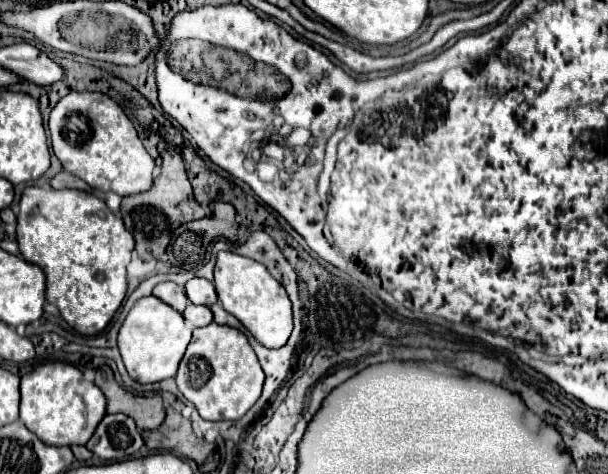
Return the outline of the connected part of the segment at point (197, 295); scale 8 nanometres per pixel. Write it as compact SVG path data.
M191 278L191 280L185 284L185 292L187 292L187 298L189 298L193 304L211 306L211 304L217 302L217 294L215 294L213 282L209 282L209 280L205 280L205 278Z

